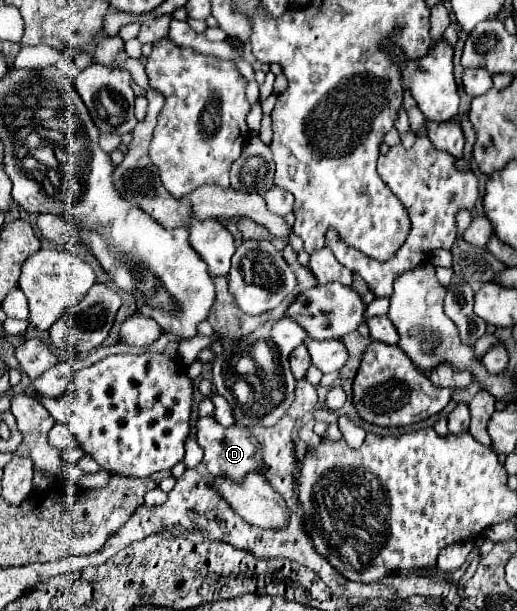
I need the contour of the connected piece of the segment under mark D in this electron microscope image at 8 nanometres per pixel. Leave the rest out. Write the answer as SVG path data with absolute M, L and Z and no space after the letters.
M201 417L195 427L197 427L197 441L205 451L203 463L213 477L227 475L233 481L241 481L247 473L261 469L261 457L257 455L255 441L247 427L239 427L239 425L223 427L213 417Z

